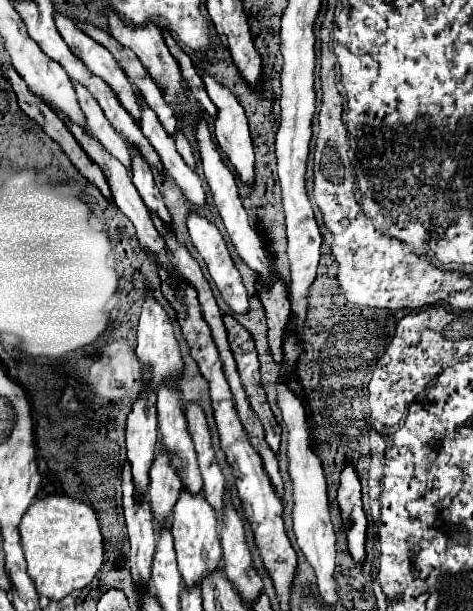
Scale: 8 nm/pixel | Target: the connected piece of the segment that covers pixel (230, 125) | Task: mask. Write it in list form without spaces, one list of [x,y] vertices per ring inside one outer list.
[[[204,75],[204,85],[206,85],[206,91],[212,99],[212,103],[216,105],[218,109],[218,115],[216,115],[216,139],[218,139],[218,145],[220,149],[226,153],[228,161],[234,165],[236,173],[238,173],[238,179],[248,185],[248,187],[254,187],[254,149],[252,149],[252,139],[250,139],[250,131],[248,131],[248,121],[246,121],[246,115],[244,115],[244,109],[242,105],[236,101],[236,97],[226,89],[222,87],[218,81],[214,81],[212,77]]]

